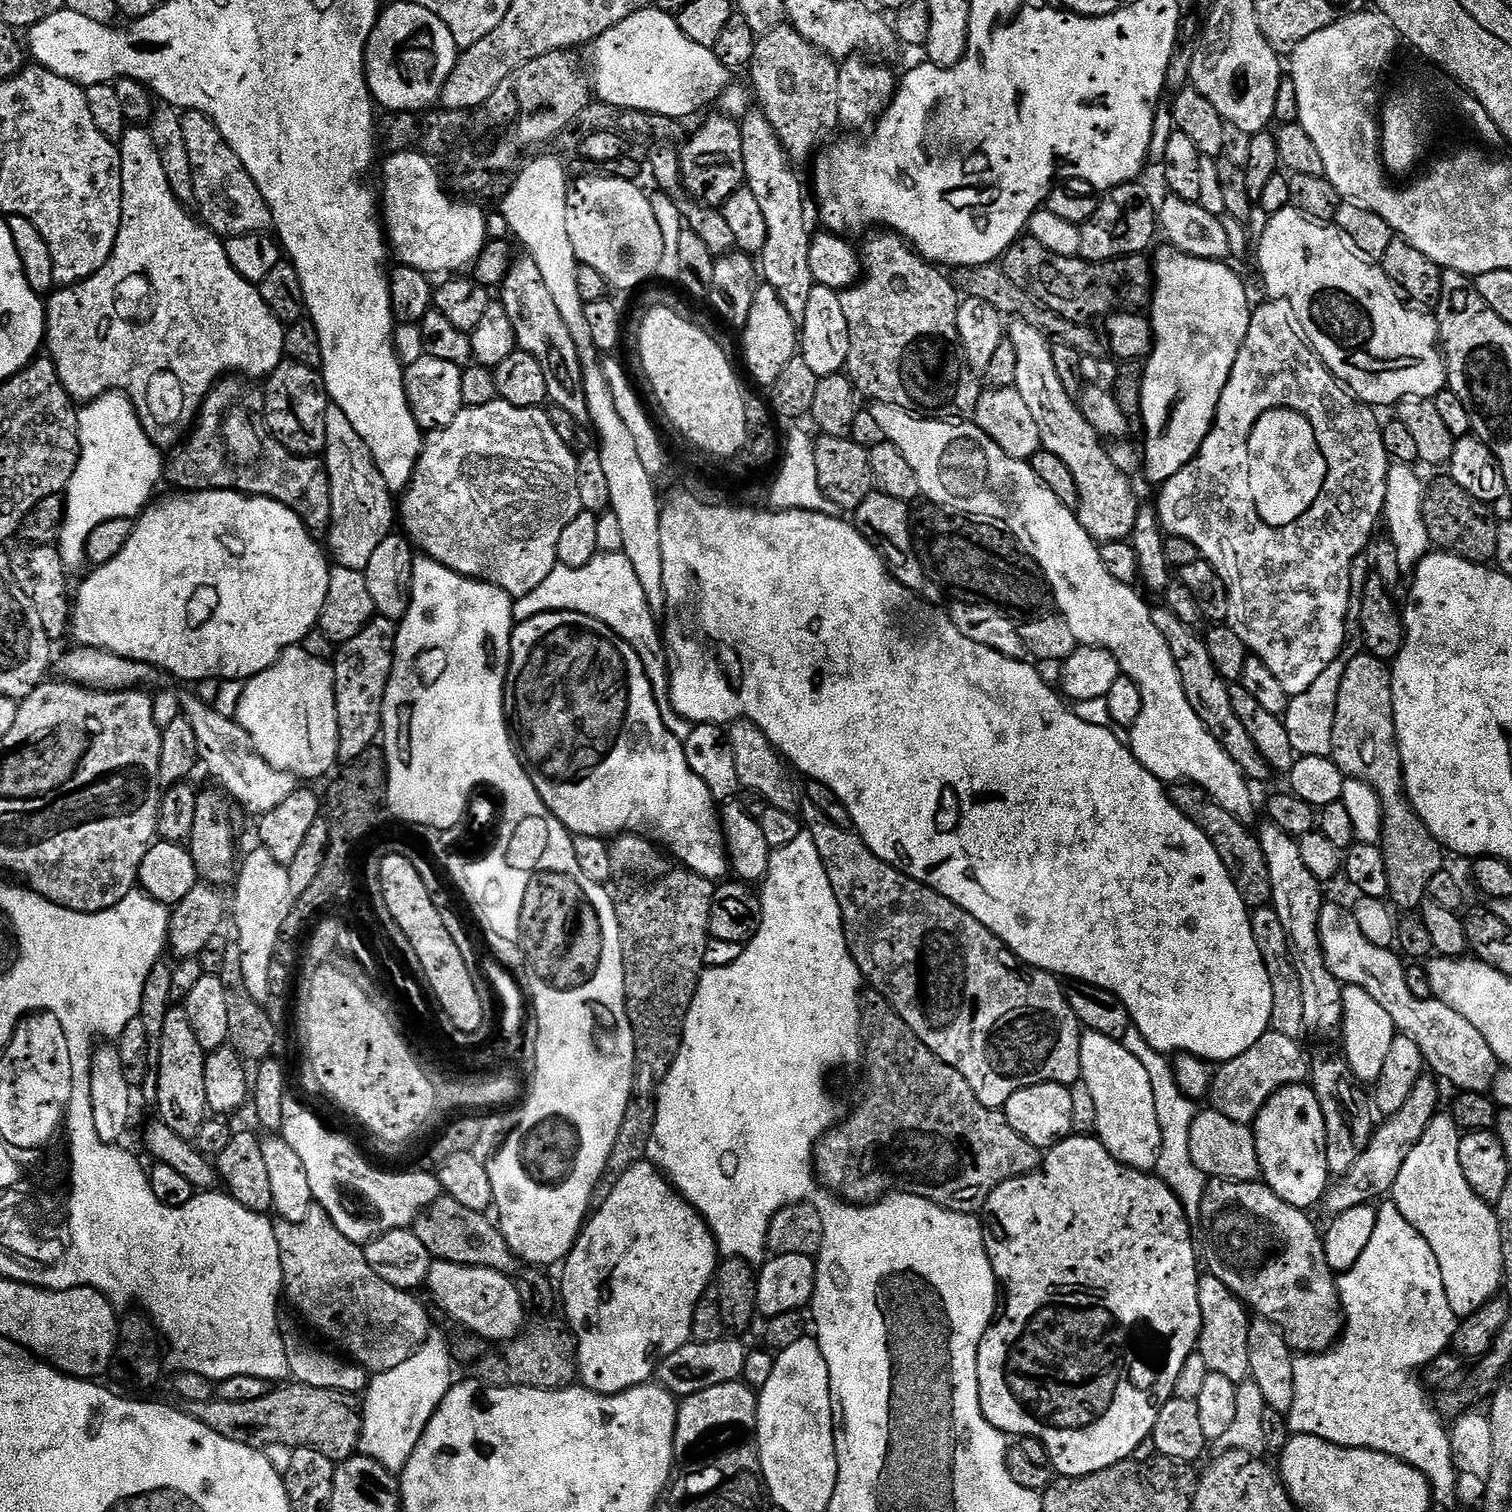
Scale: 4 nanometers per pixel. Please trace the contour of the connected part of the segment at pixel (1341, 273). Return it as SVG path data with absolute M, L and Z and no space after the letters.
M1291 206L1267 217L1266 223L1260 236L1260 276L1265 286L1273 297L1287 300L1304 339L1357 400L1369 406L1395 406L1407 396L1434 398L1445 391L1444 357L1435 315L1427 316L1424 313L1427 311L1405 303L1379 263L1366 260L1353 250L1339 228L1331 223L1320 223Z

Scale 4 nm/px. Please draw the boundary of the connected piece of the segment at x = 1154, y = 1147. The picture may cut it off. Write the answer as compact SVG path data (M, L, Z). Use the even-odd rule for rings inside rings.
M1085 1031L1080 1037L1080 1079L1090 1088L1094 1098L1097 1124L1095 1135L1106 1146L1115 1160L1137 1168L1139 1172L1152 1172L1159 1156L1162 1133L1159 1130L1157 1115L1154 1112L1154 1091L1150 1086L1150 1075L1146 1074L1141 1062L1126 1050L1121 1041L1106 1038L1106 1034Z

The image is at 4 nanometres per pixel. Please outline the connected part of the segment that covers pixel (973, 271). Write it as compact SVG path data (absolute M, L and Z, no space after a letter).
M997 265L955 269L952 274L952 281L965 297L979 298L988 302L990 306L994 306L1005 317L1024 320L1026 326L1038 330L1052 344L1072 346L1074 350L1080 352L1081 356L1092 357L1098 361L1101 361L1107 355L1107 345L1103 337L1098 332L1096 334L1091 329L1093 328L1091 325L1062 318L1056 311L1038 303L1031 294L1022 290L1020 286L1015 286L1014 282L1011 282L1005 275L1003 269Z

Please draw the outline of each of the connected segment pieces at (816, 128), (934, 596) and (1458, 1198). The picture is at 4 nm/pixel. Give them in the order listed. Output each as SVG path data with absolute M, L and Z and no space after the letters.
M781 26L759 37L750 65L754 96L760 99L764 117L774 126L789 161L811 161L820 143L840 124L838 78L840 64L820 52L791 26Z
M873 490L862 503L854 510L854 523L856 529L863 536L874 538L878 545L878 551L888 566L888 571L893 578L902 586L915 592L917 596L928 602L939 601L942 593L924 572L924 568L918 562L916 551L912 545L912 522L910 519L910 508L907 503L898 498L890 498L890 494L879 490Z
M1437 1114L1414 1150L1410 1150L1406 1162L1402 1162L1390 1200L1402 1210L1402 1218L1430 1242L1430 1250L1438 1258L1438 1270L1442 1270L1442 1286L1446 1286L1450 1310L1457 1318L1467 1318L1501 1291L1504 1263L1502 1234L1493 1205L1470 1190L1470 1182L1466 1182L1458 1163L1461 1135L1451 1115Z

